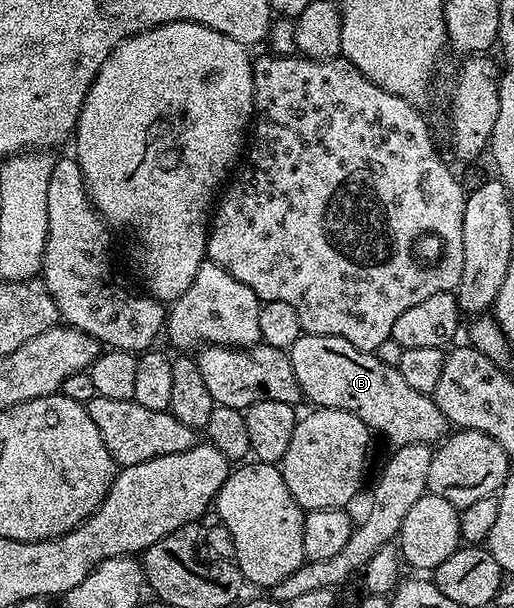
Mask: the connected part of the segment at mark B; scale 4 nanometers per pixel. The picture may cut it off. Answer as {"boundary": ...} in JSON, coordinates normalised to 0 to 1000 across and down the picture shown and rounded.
{"boundary":[[[588,549],[580,563],[558,574],[558,582],[593,660],[609,658],[609,666],[625,671],[673,674],[704,688],[726,712],[741,711],[763,734],[840,734],[874,709],[872,689],[835,646],[804,641],[774,607],[751,602],[730,579],[706,579],[696,569],[681,569],[673,556]]]}

